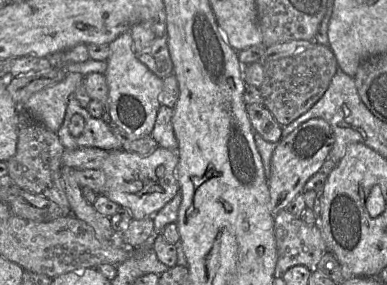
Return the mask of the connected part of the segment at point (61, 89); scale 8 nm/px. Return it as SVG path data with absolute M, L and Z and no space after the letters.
M68 73L61 82L33 93L22 105L36 121L57 133L61 127L71 94L83 84L80 73Z

